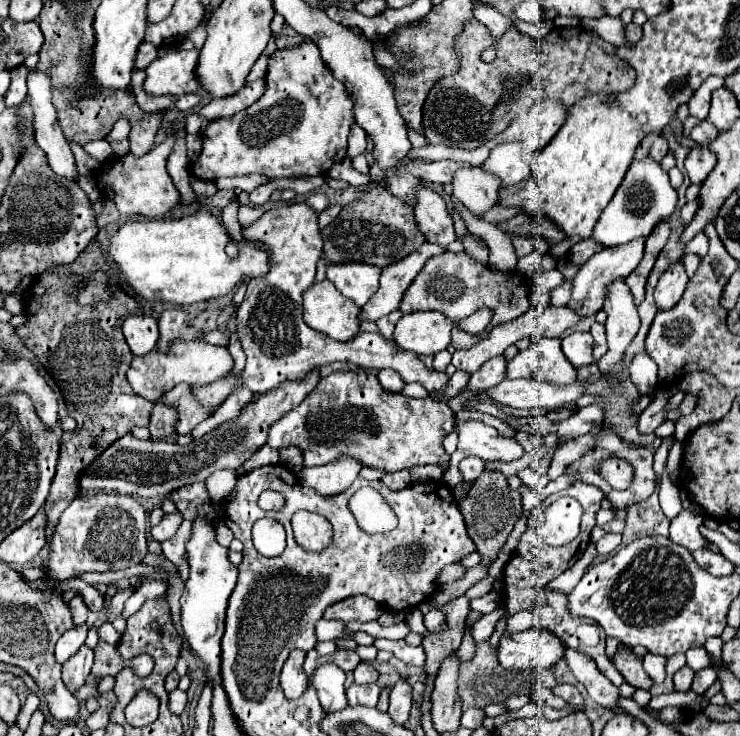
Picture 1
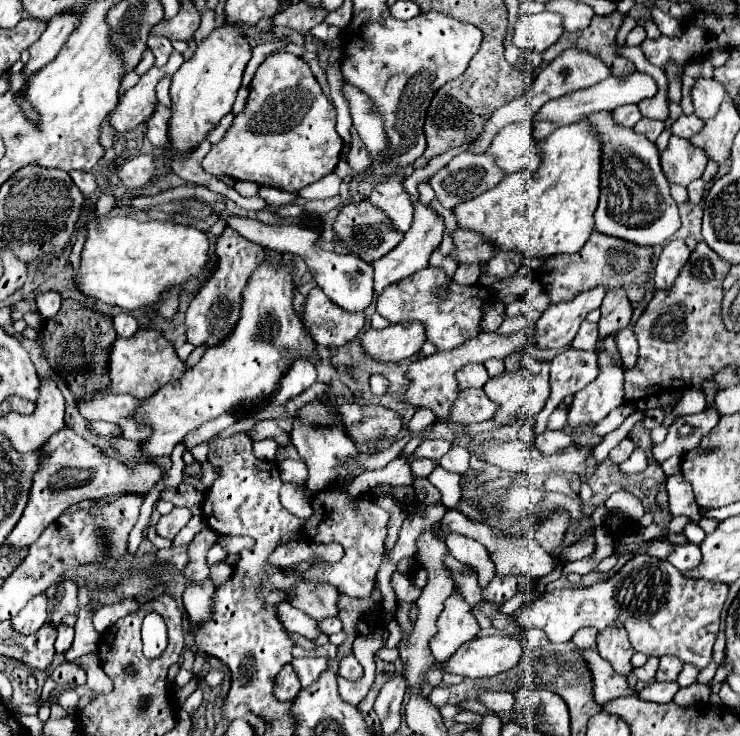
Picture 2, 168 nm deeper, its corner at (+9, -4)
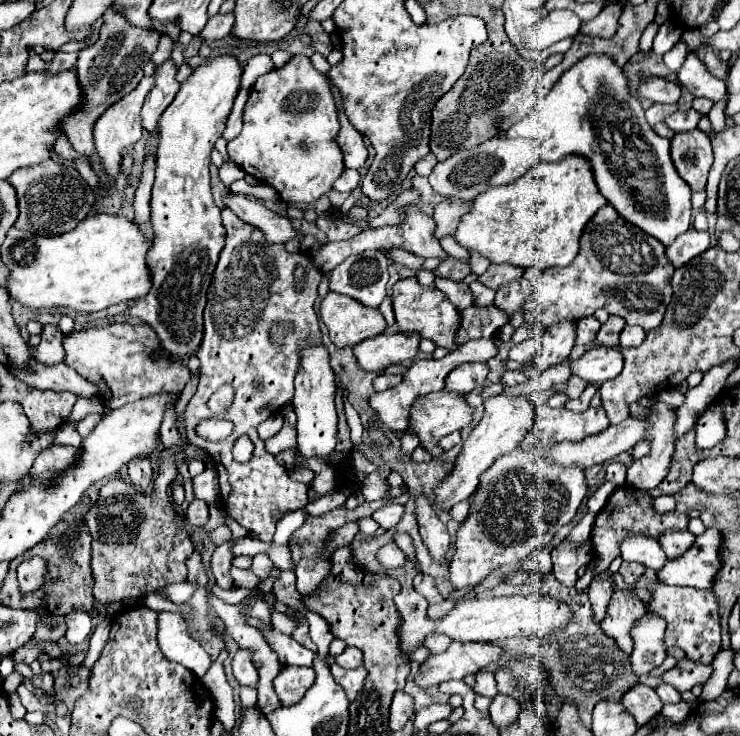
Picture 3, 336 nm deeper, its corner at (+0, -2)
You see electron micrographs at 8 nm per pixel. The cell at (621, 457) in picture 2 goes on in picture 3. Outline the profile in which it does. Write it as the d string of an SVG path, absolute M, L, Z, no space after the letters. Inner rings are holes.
M610 462L608 468L606 468L606 480L614 482L614 484L624 484L624 478L626 478L626 466L620 464L620 462Z

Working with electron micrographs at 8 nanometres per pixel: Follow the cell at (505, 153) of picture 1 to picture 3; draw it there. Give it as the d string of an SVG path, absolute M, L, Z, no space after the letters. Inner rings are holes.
M590 54L562 74L562 78L556 82L556 96L558 96L556 98L558 106L554 116L546 116L544 112L528 114L528 118L524 118L518 124L518 128L514 124L508 130L508 136L516 138L518 134L522 138L534 138L538 142L544 142L540 138L550 138L550 160L560 160L568 152L584 154L592 162L600 194L624 220L638 226L646 234L658 238L664 246L668 246L670 240L676 240L680 234L684 234L690 228L690 194L688 194L690 186L678 176L670 160L670 140L660 138L652 130L652 126L648 126L644 118L644 108L630 94L622 68L618 68L610 56Z

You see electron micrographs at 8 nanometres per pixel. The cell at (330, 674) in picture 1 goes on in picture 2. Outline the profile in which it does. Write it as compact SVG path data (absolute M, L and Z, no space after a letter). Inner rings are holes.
M293 658L289 664L299 676L301 686L309 686L319 678L323 670L327 670L327 658Z

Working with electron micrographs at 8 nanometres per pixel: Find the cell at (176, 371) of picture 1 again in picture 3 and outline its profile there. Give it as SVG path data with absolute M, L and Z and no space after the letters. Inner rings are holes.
M108 324L74 332L64 338L64 350L64 362L100 386L100 392L108 398L108 408L120 408L152 394L180 392L192 376L184 364L174 360L168 350L162 348L156 332L146 324Z

